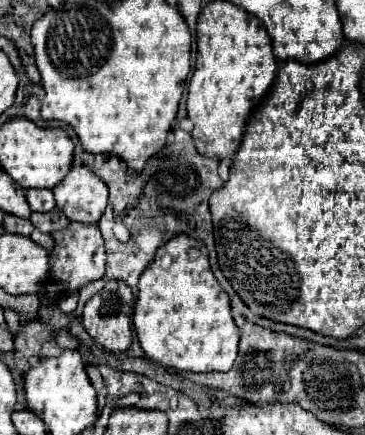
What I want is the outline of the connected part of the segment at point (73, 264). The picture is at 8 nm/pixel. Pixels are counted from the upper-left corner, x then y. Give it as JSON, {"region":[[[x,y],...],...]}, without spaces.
{"region":[[[70,223],[62,231],[52,231],[50,237],[54,239],[54,249],[50,255],[50,277],[60,287],[62,293],[76,293],[88,283],[102,279],[106,271],[106,245],[96,225],[86,223]]]}

